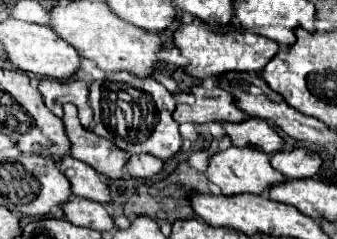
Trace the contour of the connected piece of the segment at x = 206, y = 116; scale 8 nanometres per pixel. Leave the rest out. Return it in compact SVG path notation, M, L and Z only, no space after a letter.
M194 87L192 93L196 101L192 105L188 103L178 103L174 117L178 123L210 123L210 121L244 121L248 119L246 113L242 113L234 105L234 97L220 87L216 87L218 95L214 97L208 89L204 87Z

